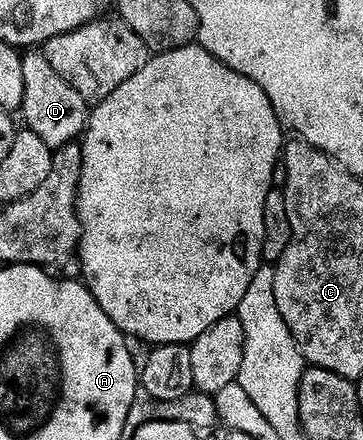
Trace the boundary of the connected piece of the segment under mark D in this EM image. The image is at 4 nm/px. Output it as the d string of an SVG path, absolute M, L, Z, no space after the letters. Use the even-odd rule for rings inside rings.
M29 53L22 58L23 67L23 101L19 108L25 114L24 126L34 131L48 147L63 148L82 138L91 114L90 104L55 69L51 69L51 61L43 53Z

